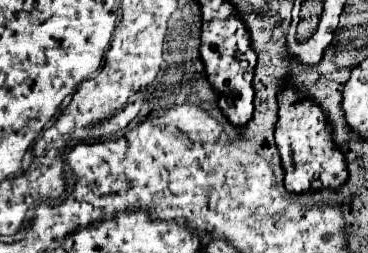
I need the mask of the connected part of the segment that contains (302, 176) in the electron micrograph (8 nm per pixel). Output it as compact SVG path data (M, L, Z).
M285 88L279 94L279 122L275 128L275 144L281 154L281 164L285 170L285 190L291 194L307 194L307 192L323 192L323 190L339 190L347 182L347 168L345 168L345 158L337 148L333 148L333 140L329 140L329 124L325 124L325 114L317 104L311 100L299 100L299 96Z

